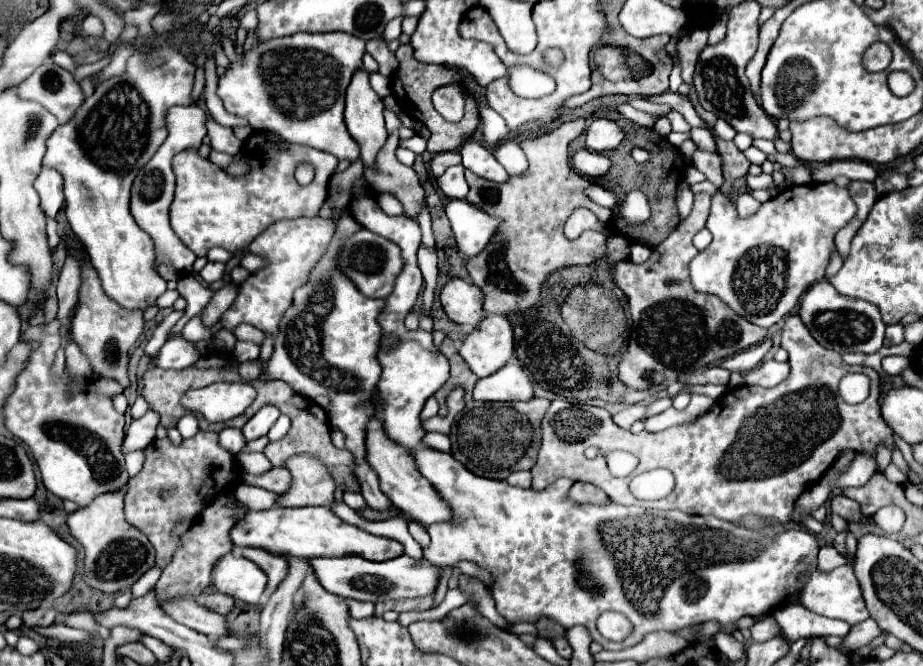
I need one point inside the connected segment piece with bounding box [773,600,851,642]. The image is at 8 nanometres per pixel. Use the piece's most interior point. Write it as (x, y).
(795, 621)

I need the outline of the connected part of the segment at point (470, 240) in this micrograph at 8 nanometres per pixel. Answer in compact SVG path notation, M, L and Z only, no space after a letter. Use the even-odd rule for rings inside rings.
M449 200L445 204L457 246L467 256L477 256L497 230L499 220L469 204L467 200Z

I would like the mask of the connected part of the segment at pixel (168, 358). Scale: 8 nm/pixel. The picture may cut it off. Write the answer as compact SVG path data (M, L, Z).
M173 336L165 342L165 346L157 354L159 368L187 368L199 358L193 342L185 342L181 336Z

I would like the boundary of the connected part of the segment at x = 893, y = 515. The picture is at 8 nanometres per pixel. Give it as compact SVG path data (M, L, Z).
M885 506L881 508L875 516L873 522L885 532L885 534L899 534L899 530L903 528L905 522L905 514L901 508L897 506Z

